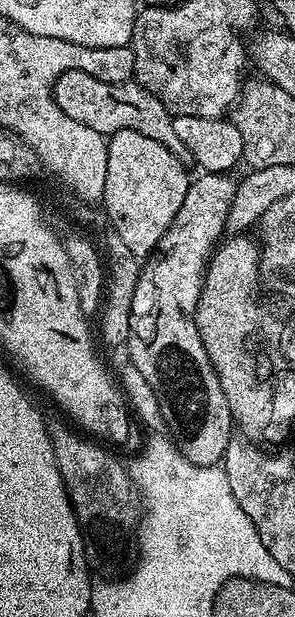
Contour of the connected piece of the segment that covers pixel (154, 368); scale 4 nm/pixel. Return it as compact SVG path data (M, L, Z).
M202 172L191 179L188 194L184 194L184 202L180 205L180 214L176 214L172 226L164 234L153 255L141 265L136 294L132 294L128 341L131 362L136 364L158 395L166 425L169 431L175 432L173 435L176 437L178 449L184 454L184 458L188 458L188 462L196 466L221 465L235 427L235 422L230 417L228 398L224 398L220 378L214 373L212 362L204 350L204 342L200 342L200 330L194 321L194 307L200 298L206 266L228 228L232 198L238 189L235 177L232 177L233 175L225 172Z

